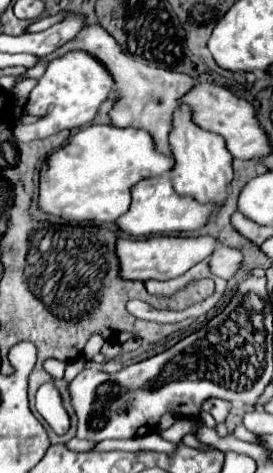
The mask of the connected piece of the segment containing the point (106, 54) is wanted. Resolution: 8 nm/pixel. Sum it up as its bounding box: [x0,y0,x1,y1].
[25,25,197,155]

